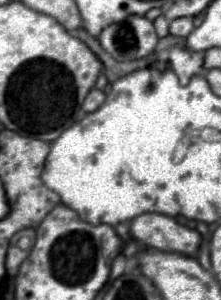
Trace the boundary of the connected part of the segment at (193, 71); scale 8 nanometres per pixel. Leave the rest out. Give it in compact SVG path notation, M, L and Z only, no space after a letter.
M176 46L176 48L170 48L168 62L170 62L170 68L178 74L182 84L190 82L192 76L198 76L204 72L202 52L188 52L188 50Z

